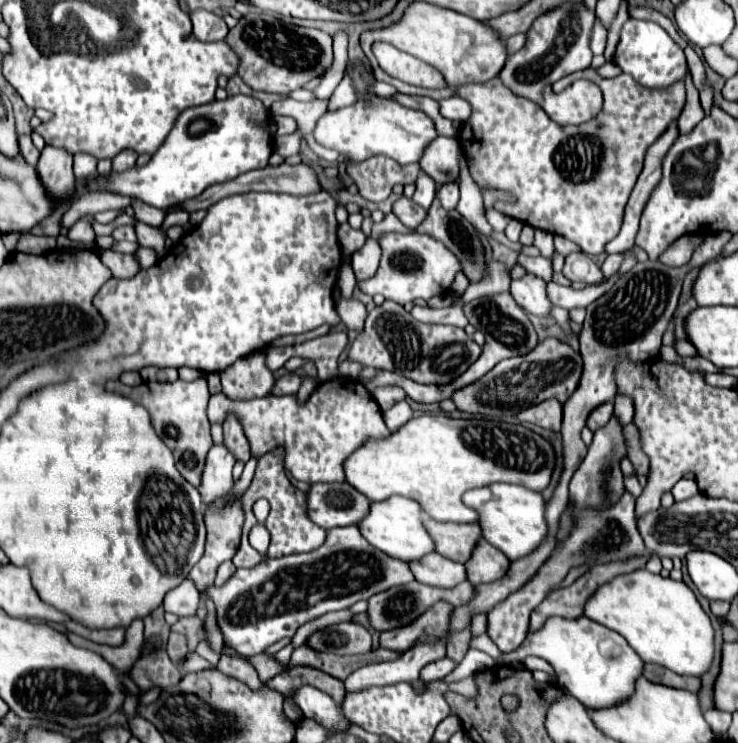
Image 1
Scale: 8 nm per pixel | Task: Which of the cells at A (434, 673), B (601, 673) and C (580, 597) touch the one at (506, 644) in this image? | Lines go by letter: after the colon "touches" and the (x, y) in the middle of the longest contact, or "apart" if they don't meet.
A: apart
B: touches (518, 646)
C: touches (618, 560)

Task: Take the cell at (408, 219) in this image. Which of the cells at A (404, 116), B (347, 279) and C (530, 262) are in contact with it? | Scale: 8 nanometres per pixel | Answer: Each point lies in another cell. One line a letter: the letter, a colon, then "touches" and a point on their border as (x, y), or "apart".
A: apart
B: apart
C: apart

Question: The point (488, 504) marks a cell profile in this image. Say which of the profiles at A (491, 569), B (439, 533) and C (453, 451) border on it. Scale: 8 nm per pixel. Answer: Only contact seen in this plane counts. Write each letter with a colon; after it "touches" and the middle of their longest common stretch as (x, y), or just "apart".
A: touches (497, 548)
B: touches (479, 528)
C: touches (488, 485)

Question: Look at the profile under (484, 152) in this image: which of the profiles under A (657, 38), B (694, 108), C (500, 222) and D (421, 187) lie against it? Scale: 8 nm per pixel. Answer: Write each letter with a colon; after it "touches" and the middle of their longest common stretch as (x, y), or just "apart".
A: touches (630, 75)
B: touches (682, 108)
C: touches (500, 212)
D: apart

